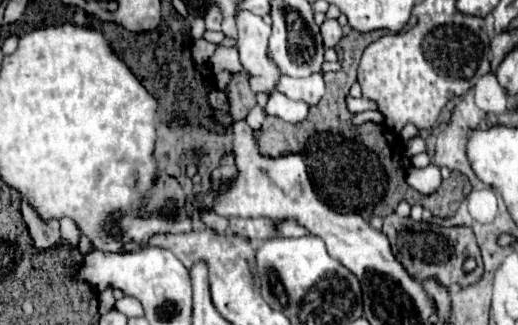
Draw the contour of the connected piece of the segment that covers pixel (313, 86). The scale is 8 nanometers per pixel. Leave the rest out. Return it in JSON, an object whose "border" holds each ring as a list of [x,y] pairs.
{"border":[[[320,73],[318,75],[310,75],[310,77],[302,77],[302,79],[294,79],[294,77],[282,75],[280,83],[278,83],[278,91],[280,93],[286,93],[294,101],[302,99],[308,105],[314,105],[314,99],[320,97],[318,93],[322,93],[322,87],[324,87],[324,79],[322,79]]]}

